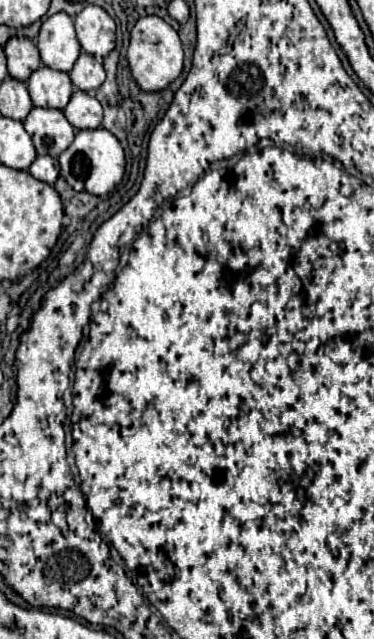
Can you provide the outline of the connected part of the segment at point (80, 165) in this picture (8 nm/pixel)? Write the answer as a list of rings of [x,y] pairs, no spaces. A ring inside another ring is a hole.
[[[106,128],[80,130],[74,142],[58,156],[60,176],[78,192],[90,192],[96,196],[108,194],[124,176],[124,150],[118,138]]]

